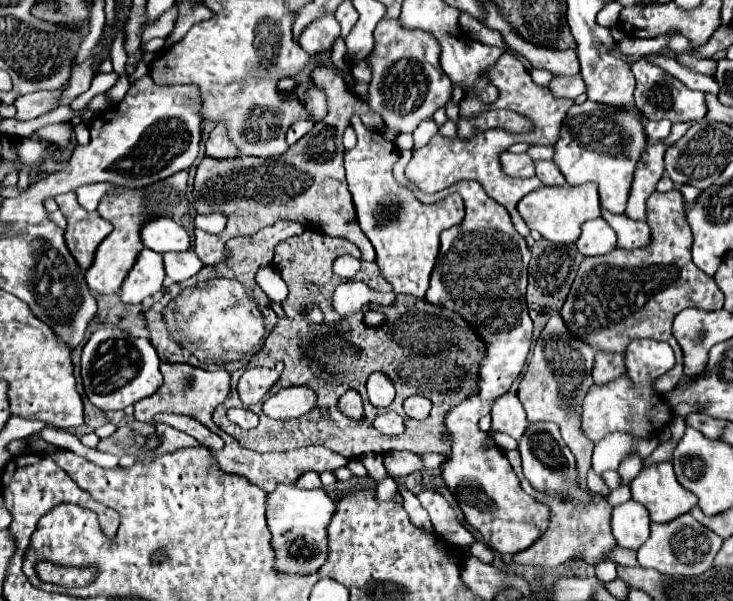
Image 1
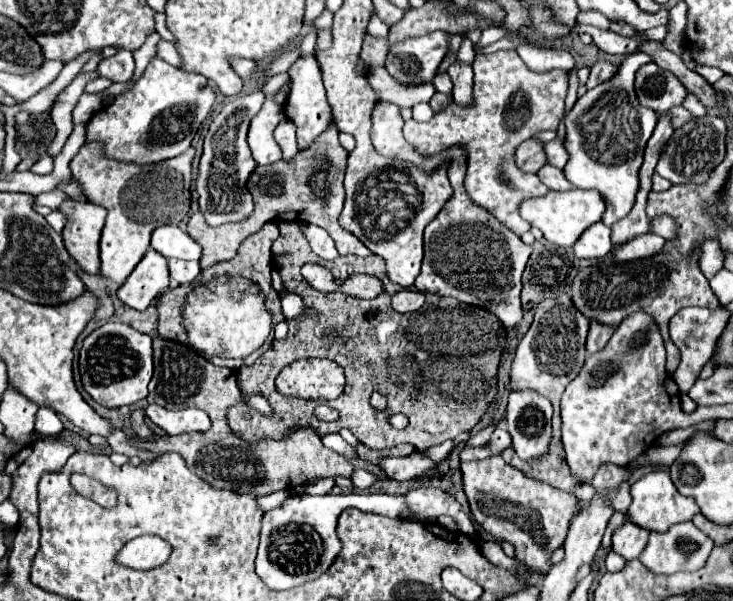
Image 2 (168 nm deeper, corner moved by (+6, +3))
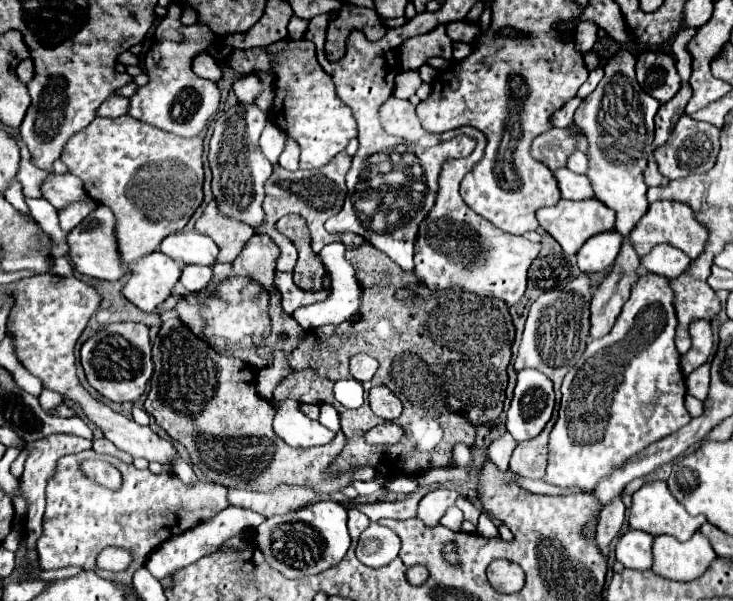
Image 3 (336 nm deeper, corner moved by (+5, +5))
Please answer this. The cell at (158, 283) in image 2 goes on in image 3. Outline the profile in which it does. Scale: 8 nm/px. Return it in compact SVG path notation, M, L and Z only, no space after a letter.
M156 250L130 266L130 280L122 288L122 294L140 310L152 312L172 294L180 272L182 264Z

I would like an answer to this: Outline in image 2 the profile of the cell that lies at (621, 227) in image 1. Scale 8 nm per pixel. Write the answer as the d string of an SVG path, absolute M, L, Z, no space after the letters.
M647 232L643 236L633 238L631 242L623 244L621 248L613 250L613 256L623 262L633 262L633 260L641 260L641 258L649 258L649 256L659 254L663 250L663 246L665 246L665 238Z

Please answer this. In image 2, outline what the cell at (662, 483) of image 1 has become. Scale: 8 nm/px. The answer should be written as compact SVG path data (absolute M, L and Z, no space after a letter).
M653 470L645 474L643 478L639 478L631 486L631 498L633 502L627 510L627 516L631 518L633 524L645 530L653 530L653 532L667 532L673 524L689 522L695 514L699 514L697 504L691 498L681 496L669 478L669 472L661 472L661 470Z

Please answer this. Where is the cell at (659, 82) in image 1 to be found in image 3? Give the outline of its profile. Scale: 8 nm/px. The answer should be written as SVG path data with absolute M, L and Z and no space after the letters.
M644 50L638 54L636 76L642 90L660 102L668 102L680 90L674 58L660 50Z

